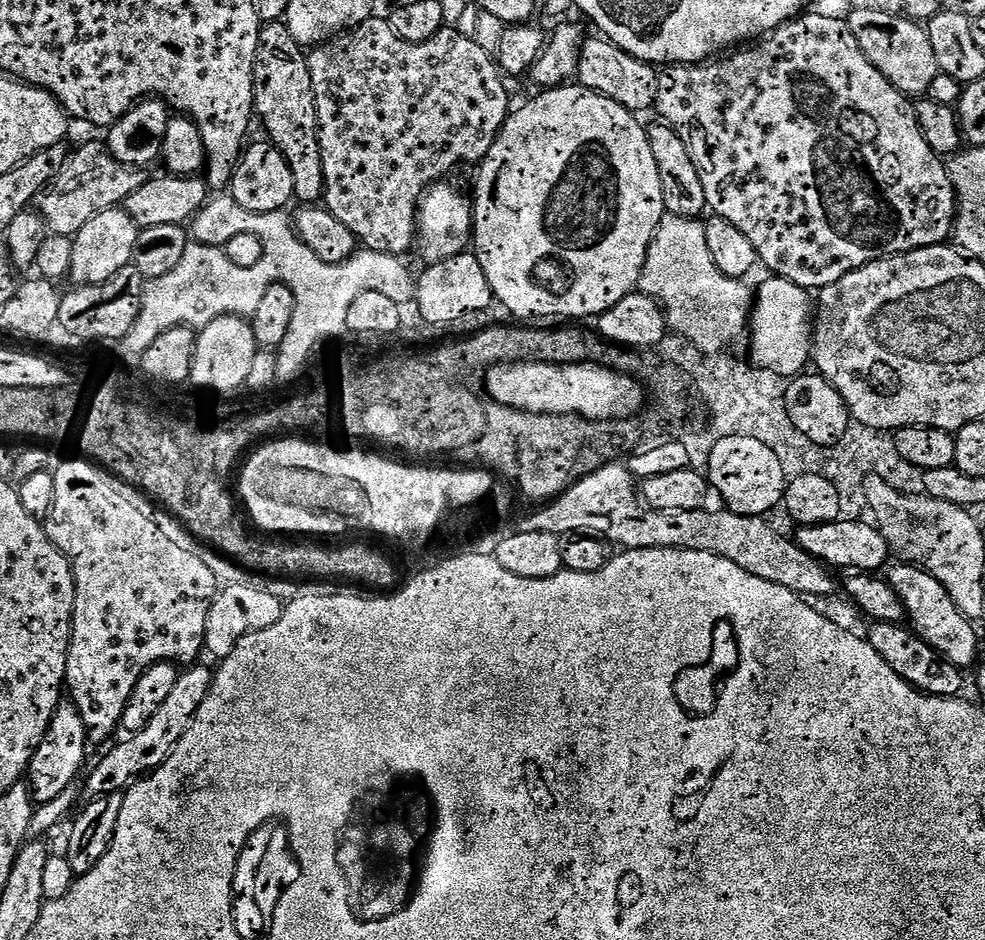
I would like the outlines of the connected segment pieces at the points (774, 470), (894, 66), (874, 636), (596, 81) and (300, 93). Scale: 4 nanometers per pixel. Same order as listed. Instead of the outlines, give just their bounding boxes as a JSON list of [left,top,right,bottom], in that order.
[[706,436,786,517],[846,8,941,97],[866,622,965,697],[576,39,660,114],[256,22,325,206]]

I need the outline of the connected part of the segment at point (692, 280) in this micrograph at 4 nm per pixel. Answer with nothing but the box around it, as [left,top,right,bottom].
[639,215,754,353]

